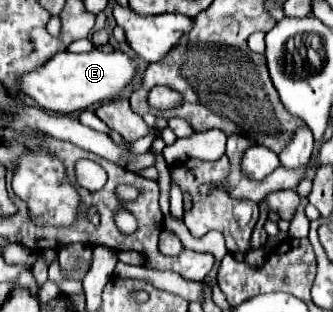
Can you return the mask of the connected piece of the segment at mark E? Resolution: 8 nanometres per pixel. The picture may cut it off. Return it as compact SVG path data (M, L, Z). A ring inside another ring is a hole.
M92 49L90 53L60 51L40 69L26 73L22 77L22 89L38 103L38 107L60 115L72 115L96 103L116 99L122 93L122 89L134 81L136 69L138 63L128 53L122 51L110 53L104 53L102 49Z

